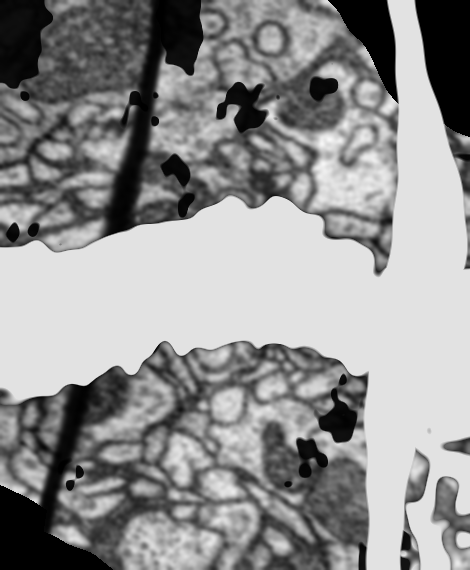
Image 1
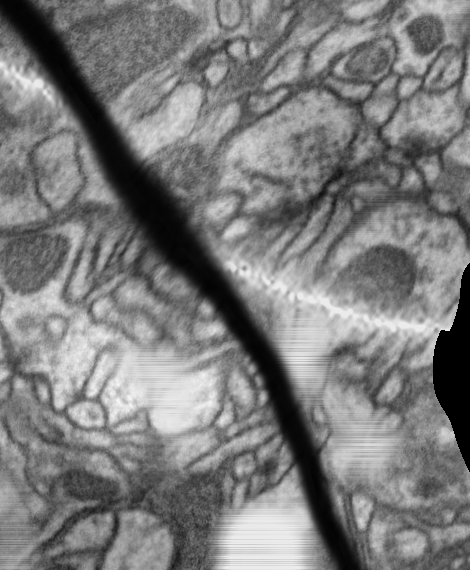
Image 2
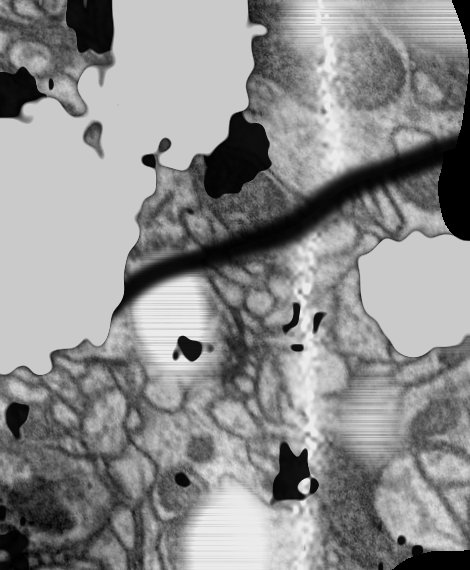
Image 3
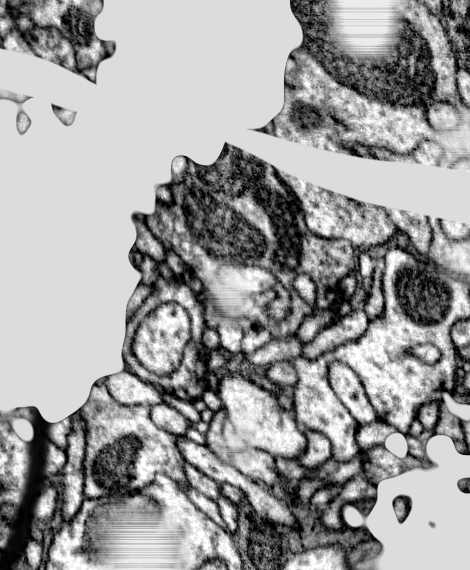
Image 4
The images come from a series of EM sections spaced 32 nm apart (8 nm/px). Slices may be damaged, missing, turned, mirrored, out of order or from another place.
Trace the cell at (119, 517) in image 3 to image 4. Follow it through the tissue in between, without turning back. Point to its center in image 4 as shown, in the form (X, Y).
(43, 508)

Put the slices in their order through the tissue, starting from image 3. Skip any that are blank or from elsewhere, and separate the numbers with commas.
3, 2, 1, 4

